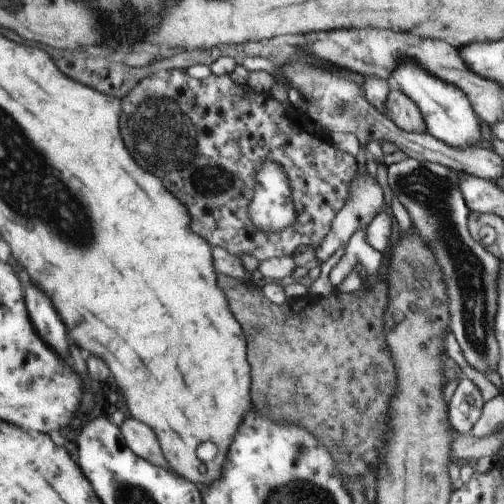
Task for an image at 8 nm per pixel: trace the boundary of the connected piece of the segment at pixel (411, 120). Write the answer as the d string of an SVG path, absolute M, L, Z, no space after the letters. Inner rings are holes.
M393 90L388 91L385 106L385 116L391 119L391 122L397 128L408 133L427 134L418 106L411 102L403 92L399 92L399 90L395 90L395 92Z

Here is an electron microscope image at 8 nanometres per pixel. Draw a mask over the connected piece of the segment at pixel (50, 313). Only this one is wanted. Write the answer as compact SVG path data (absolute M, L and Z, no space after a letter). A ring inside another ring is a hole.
M27 288L25 292L25 304L29 304L29 312L32 319L33 328L41 340L51 346L55 352L61 352L61 356L69 357L67 352L67 336L65 336L65 328L61 324L61 320L57 318L51 302L45 298L45 294L41 294L37 288Z

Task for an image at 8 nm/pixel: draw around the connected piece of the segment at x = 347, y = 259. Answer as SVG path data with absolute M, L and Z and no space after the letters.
M364 229L356 230L344 246L343 255L339 261L329 270L328 280L333 290L357 265L361 265L365 287L375 282L375 274L383 256L374 248L371 248L364 239Z

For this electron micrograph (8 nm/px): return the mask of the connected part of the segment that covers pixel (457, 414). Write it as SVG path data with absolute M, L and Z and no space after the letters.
M463 378L456 384L449 400L449 424L459 435L469 434L479 418L484 400L471 379Z

